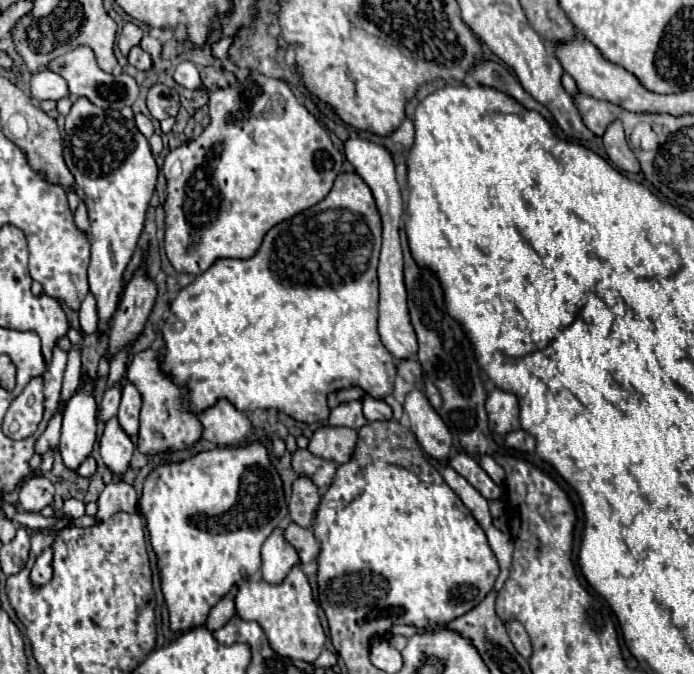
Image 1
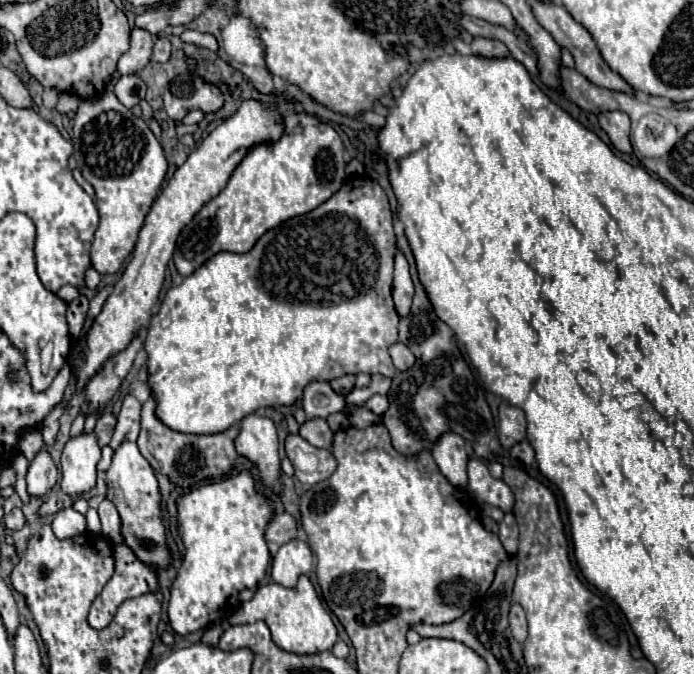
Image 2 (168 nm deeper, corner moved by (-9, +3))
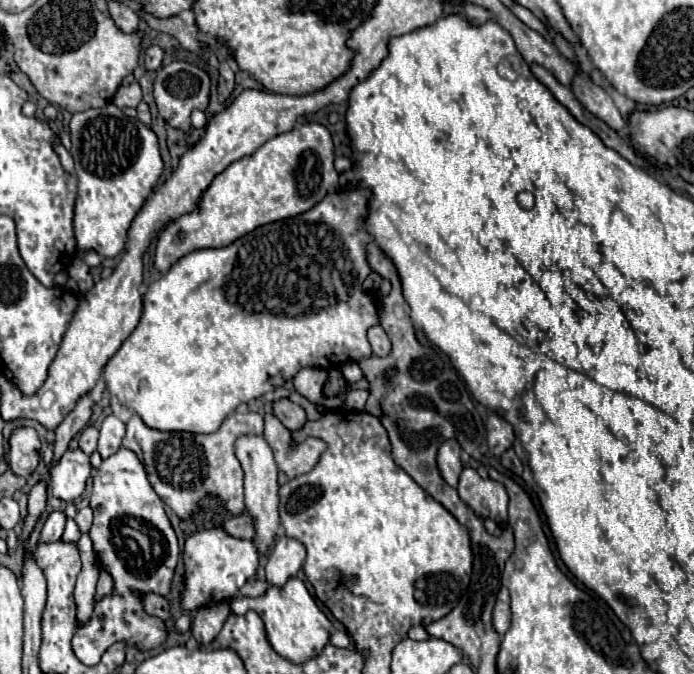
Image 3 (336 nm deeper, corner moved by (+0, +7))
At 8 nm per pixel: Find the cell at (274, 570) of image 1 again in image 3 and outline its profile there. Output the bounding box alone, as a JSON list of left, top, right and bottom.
[265,536,305,586]

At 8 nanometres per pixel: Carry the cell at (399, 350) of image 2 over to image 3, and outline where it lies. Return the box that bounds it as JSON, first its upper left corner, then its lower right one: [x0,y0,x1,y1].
[367,326,391,356]

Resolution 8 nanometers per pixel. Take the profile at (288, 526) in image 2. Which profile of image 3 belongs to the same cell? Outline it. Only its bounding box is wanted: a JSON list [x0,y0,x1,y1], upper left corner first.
[221,514,255,540]

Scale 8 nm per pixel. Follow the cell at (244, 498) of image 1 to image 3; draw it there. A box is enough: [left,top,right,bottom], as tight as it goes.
[181,528,259,610]

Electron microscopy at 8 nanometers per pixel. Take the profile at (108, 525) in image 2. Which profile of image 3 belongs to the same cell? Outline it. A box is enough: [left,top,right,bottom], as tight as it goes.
[75,506,93,534]

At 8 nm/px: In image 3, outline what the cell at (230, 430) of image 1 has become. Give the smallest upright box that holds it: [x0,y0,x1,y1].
[237,436,279,554]

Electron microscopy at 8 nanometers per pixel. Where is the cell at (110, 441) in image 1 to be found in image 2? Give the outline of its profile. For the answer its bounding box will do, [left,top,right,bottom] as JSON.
[106,440,170,568]

